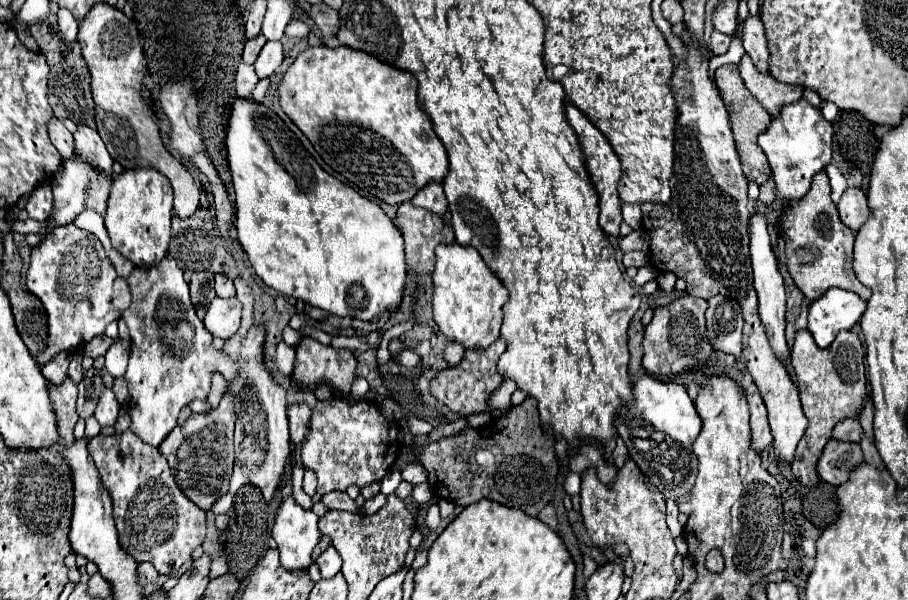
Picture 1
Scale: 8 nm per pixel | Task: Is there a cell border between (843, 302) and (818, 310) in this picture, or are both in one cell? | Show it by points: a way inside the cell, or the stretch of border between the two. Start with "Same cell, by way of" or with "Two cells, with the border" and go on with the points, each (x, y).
Same cell, by way of (817, 306)

